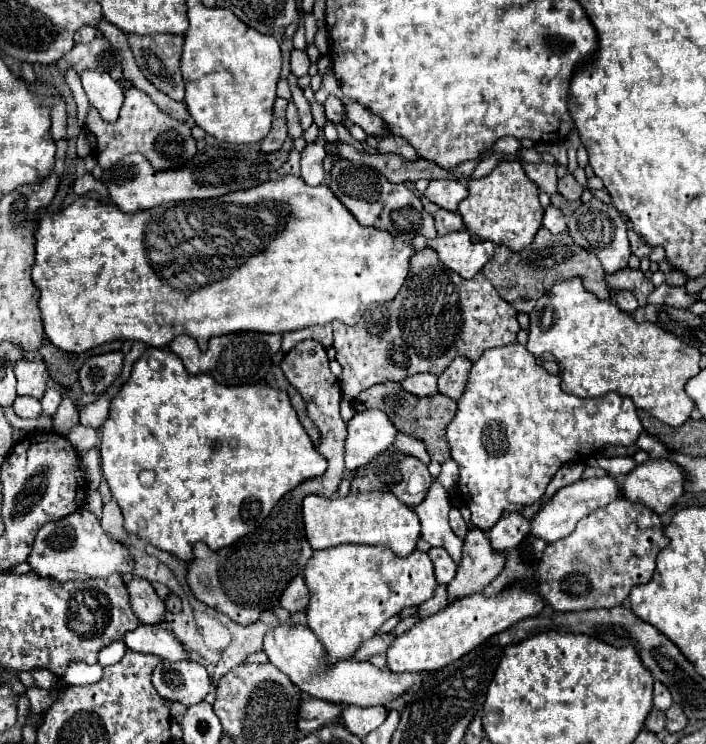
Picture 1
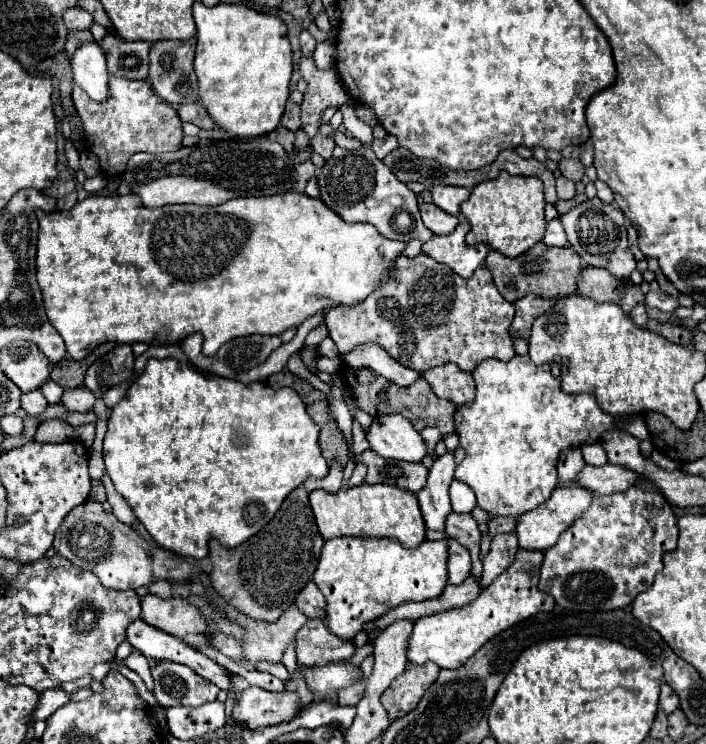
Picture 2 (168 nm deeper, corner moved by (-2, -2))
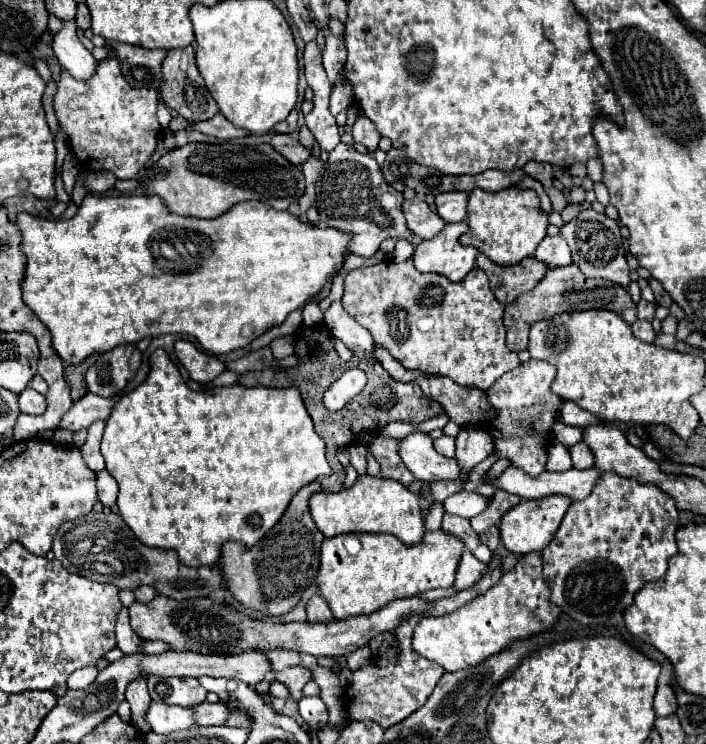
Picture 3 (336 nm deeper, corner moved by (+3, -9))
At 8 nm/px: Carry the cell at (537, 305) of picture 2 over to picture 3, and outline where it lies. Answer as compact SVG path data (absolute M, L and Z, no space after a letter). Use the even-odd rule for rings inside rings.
M567 265L567 267L557 267L549 269L545 277L539 281L539 285L515 299L515 303L505 307L503 323L507 329L507 347L515 353L527 349L527 337L529 337L529 327L535 321L549 319L557 313L569 313L569 311L585 311L585 309L609 309L619 313L629 325L637 319L635 317L635 303L631 301L631 295L627 289L607 281L607 279L589 279L585 277L577 265Z

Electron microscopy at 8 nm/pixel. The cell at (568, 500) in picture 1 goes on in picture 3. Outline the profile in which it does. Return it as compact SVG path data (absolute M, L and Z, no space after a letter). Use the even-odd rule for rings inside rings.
M551 495L539 501L521 501L515 507L511 507L499 521L499 533L505 549L515 555L541 553L543 547L553 539L555 531L559 529L559 523L563 521L563 515L569 505L571 505L571 499L563 495Z

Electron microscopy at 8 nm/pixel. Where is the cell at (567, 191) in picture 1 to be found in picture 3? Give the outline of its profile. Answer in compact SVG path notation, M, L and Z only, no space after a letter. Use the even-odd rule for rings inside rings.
M549 187L549 189L547 189L547 195L549 195L549 199L551 199L551 207L553 207L553 211L561 213L563 207L567 205L565 195L563 195L559 189L555 189L555 187Z

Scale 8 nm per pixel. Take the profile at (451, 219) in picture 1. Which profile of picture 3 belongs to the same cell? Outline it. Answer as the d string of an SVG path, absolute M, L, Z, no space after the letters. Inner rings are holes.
M415 197L411 201L403 201L403 215L407 219L407 227L419 237L419 239L431 239L435 237L445 221L429 209L429 205L425 203L423 197Z

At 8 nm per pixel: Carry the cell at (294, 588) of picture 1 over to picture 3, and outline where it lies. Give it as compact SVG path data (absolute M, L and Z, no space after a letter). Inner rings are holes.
M319 593L311 595L311 599L307 603L307 621L311 621L311 623L331 623L333 621L329 603Z

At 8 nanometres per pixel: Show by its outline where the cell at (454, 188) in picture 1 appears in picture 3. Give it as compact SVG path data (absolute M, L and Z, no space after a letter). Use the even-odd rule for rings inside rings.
M453 191L453 193L441 193L437 195L437 213L447 223L459 223L467 217L467 199L469 193Z

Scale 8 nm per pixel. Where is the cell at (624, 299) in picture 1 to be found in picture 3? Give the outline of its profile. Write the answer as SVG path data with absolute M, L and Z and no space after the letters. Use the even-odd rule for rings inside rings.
M635 321L635 323L631 325L631 329L633 329L633 335L635 335L637 339L647 341L647 343L653 343L655 331L653 331L653 327L651 327L651 321Z

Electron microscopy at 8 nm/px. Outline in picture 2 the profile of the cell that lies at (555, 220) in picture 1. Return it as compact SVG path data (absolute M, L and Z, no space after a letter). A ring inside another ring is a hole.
M554 218L548 222L546 226L546 234L544 234L544 244L548 246L568 246L568 240L566 240L566 232L564 232L564 226L560 222L560 218Z

